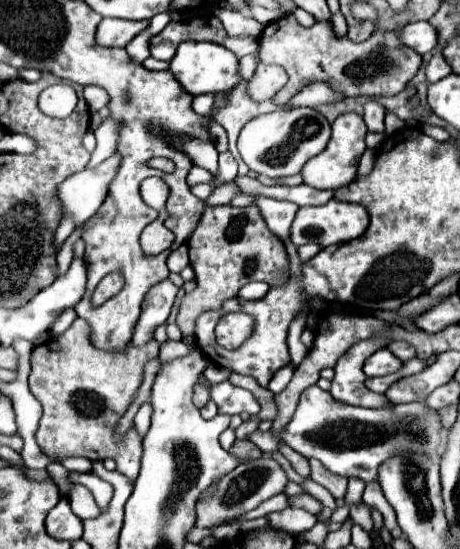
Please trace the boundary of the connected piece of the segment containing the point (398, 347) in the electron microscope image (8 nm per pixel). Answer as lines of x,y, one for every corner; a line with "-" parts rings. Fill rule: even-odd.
392,341
392,343
388,345
388,349
390,349
400,361
408,361
408,359
416,357
416,349
414,349
410,343
406,343
406,341

